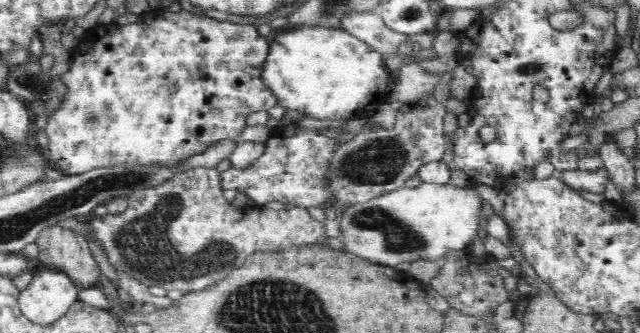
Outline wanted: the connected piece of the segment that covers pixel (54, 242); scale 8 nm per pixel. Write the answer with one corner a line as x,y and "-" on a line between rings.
54,225
45,228
41,232
41,235
37,238
36,244
39,249
39,258
36,261
38,266
64,272
71,278
71,281
73,281
75,285
82,289
100,285
99,276
101,276
101,271
99,270
97,262
93,259
89,244
84,236
79,236
79,234
69,228
60,228

